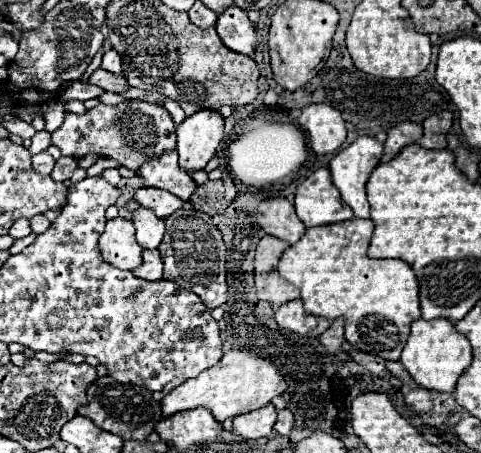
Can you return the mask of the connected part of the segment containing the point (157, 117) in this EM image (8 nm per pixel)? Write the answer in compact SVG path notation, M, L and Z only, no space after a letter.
M142 99L122 101L120 105L100 103L94 109L88 109L84 115L66 113L64 123L52 133L52 145L56 145L62 155L70 155L74 159L96 153L138 171L148 159L176 149L176 125L166 107L158 103L148 103Z

